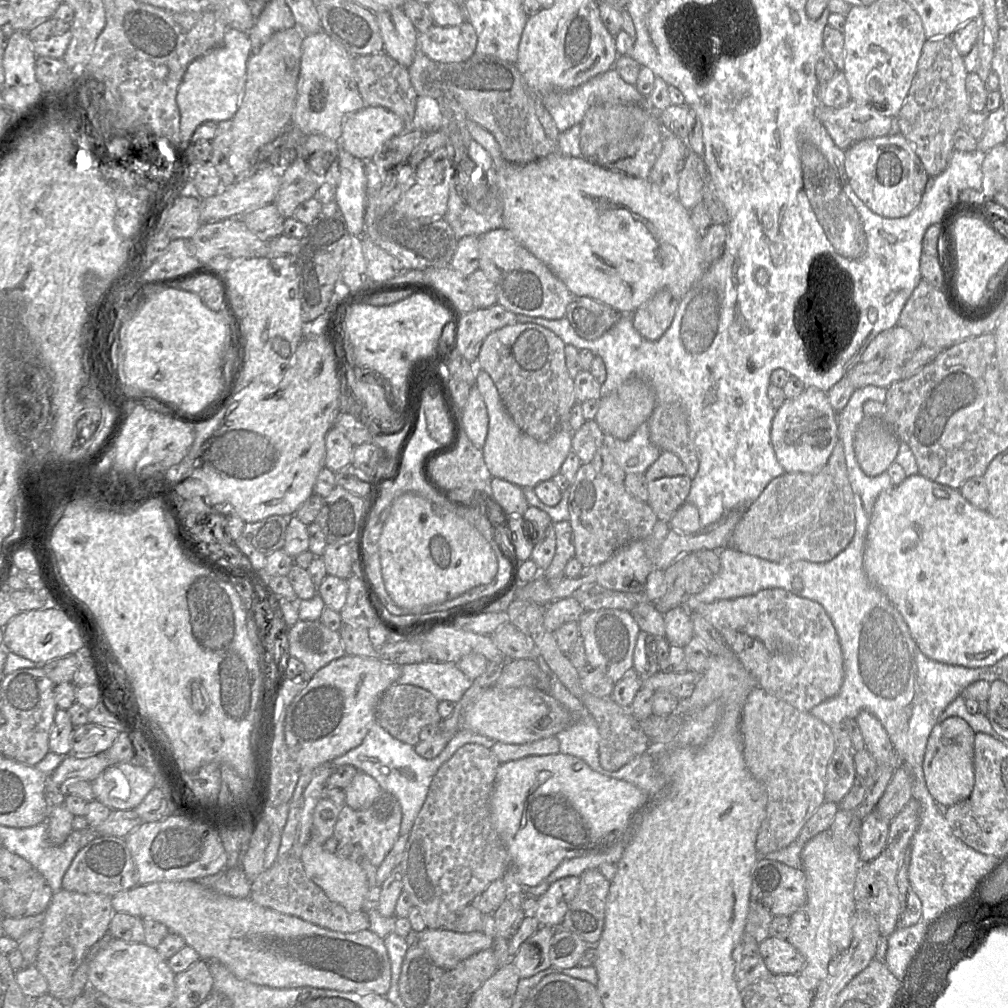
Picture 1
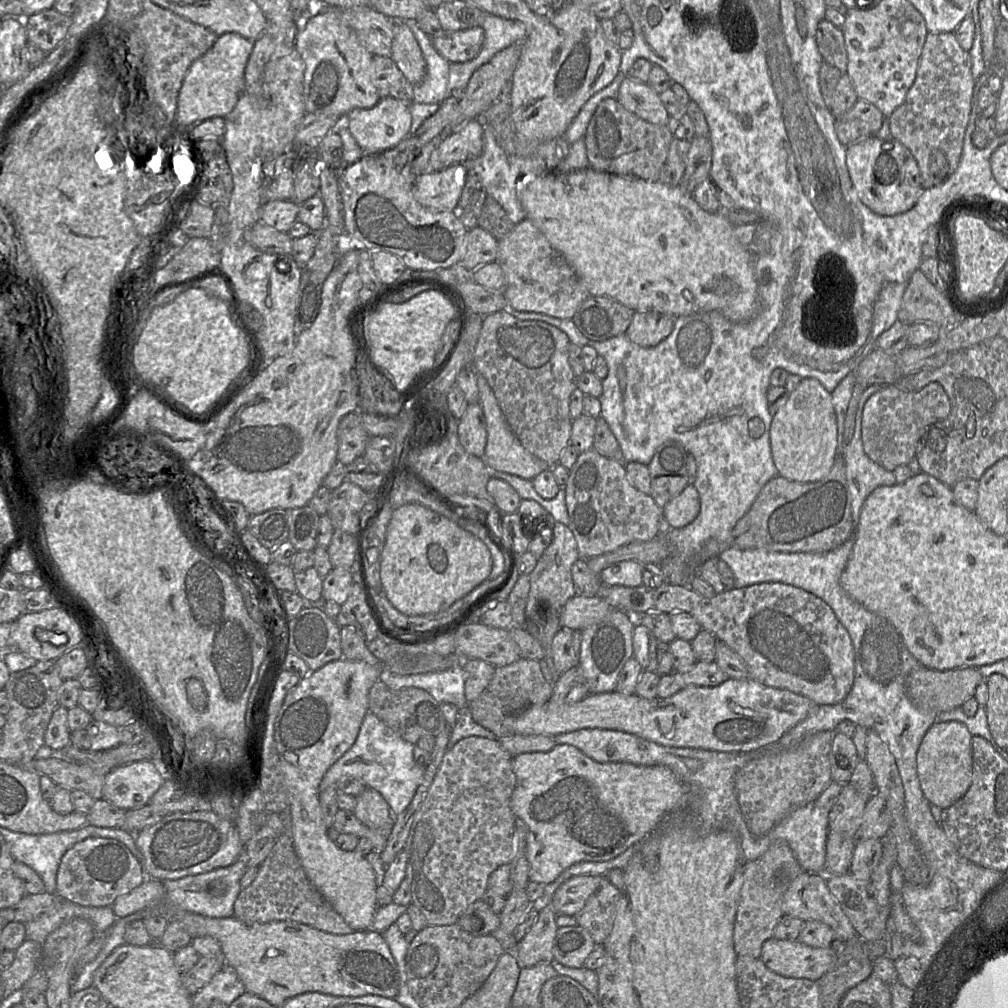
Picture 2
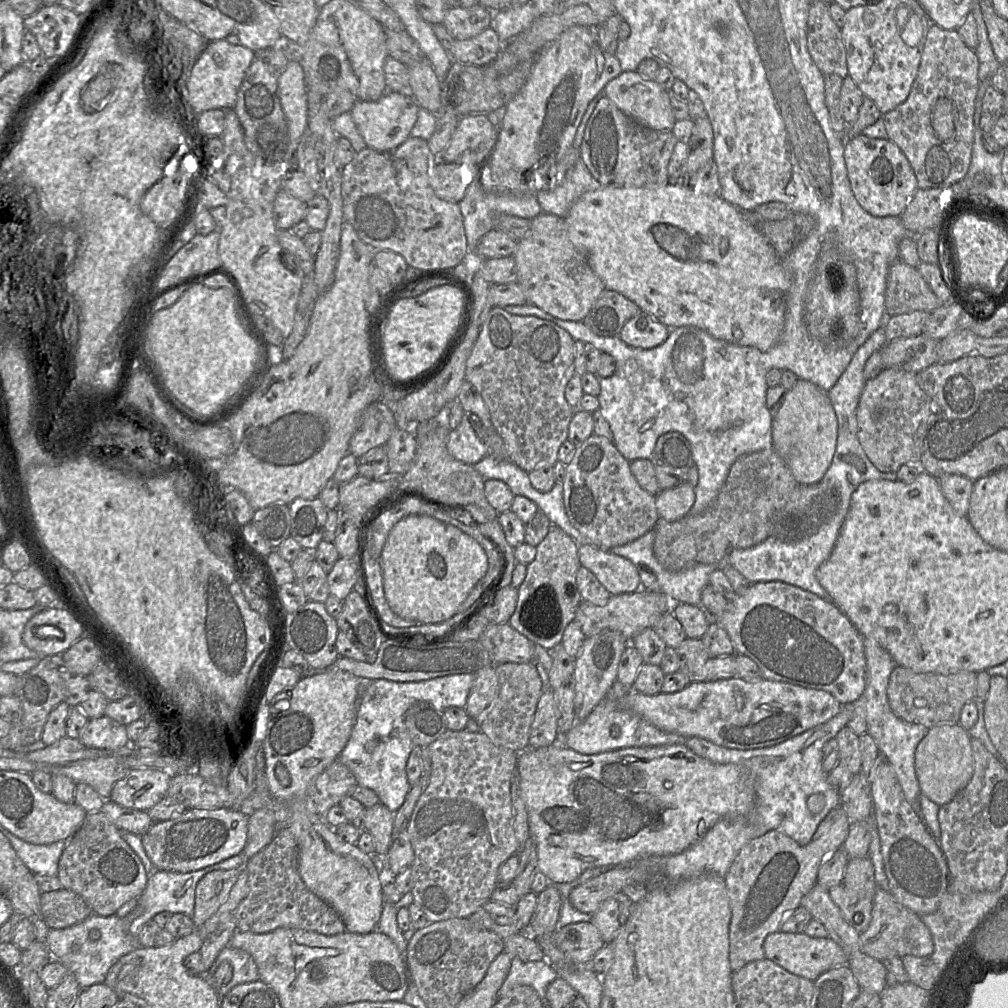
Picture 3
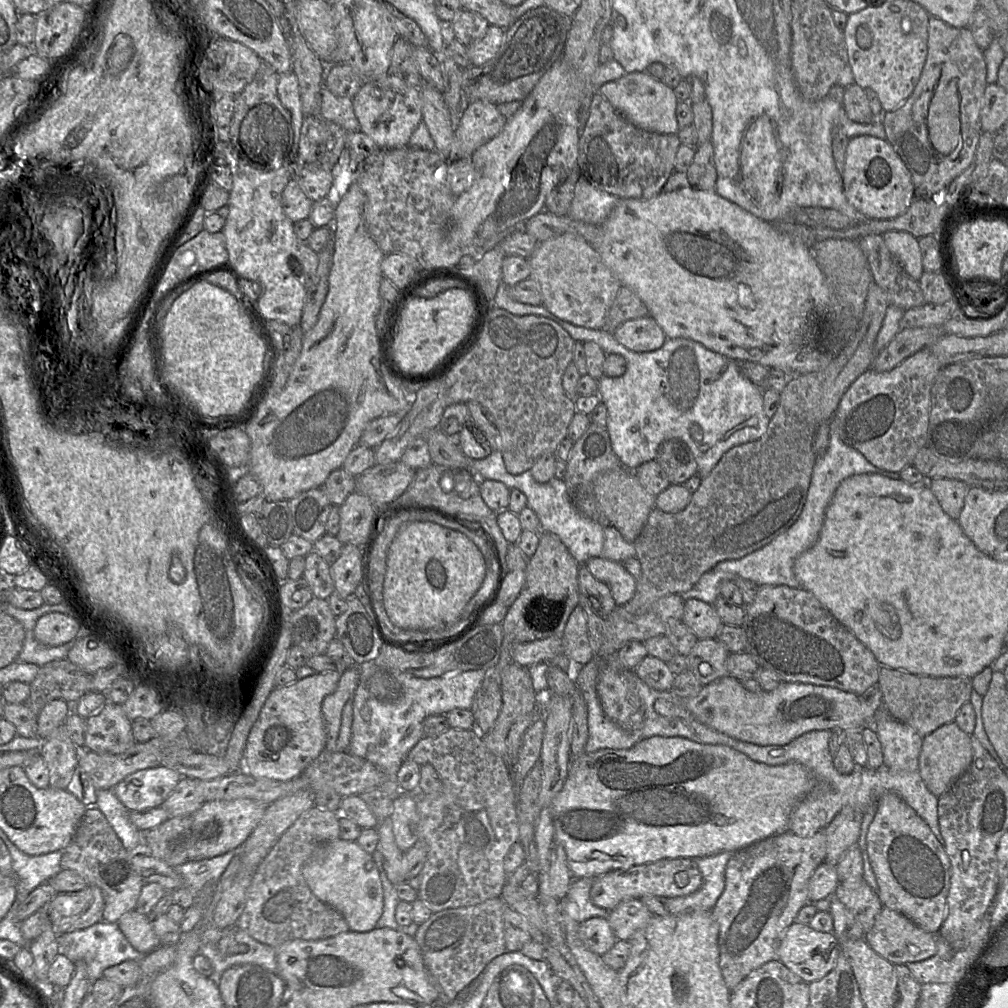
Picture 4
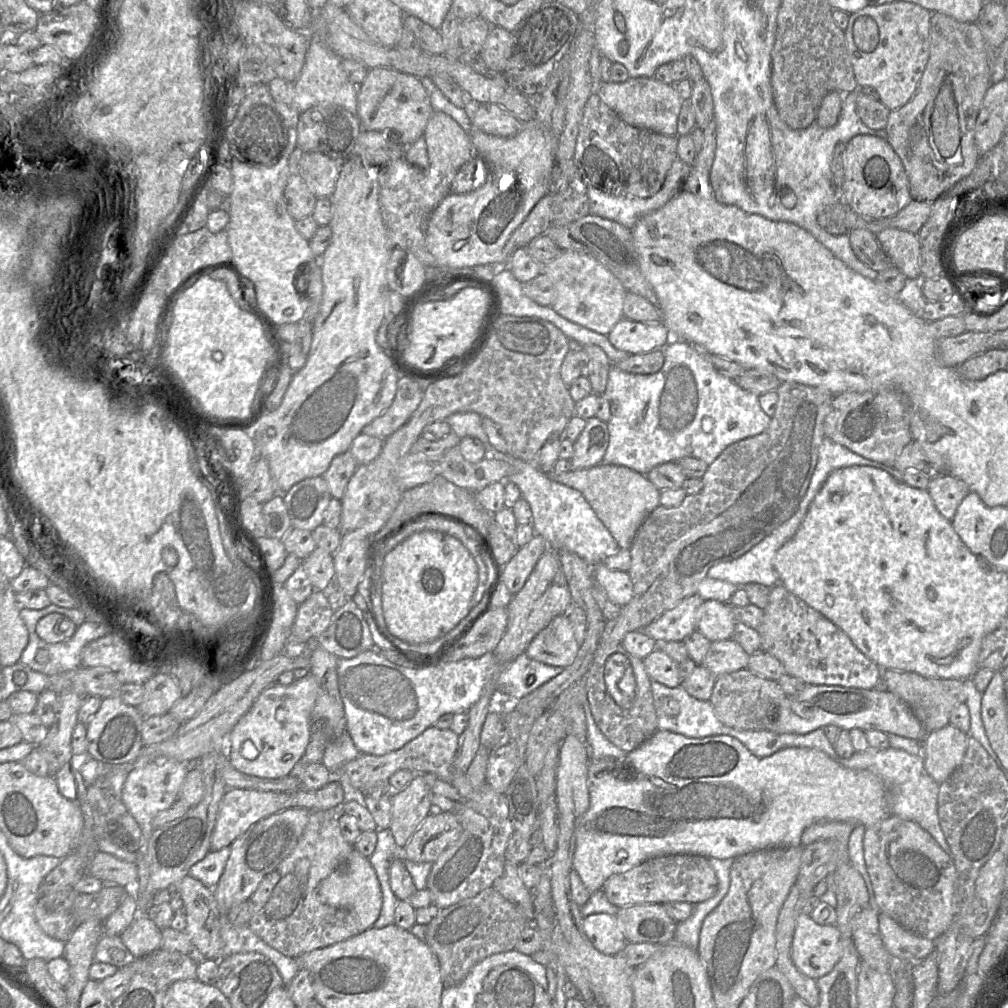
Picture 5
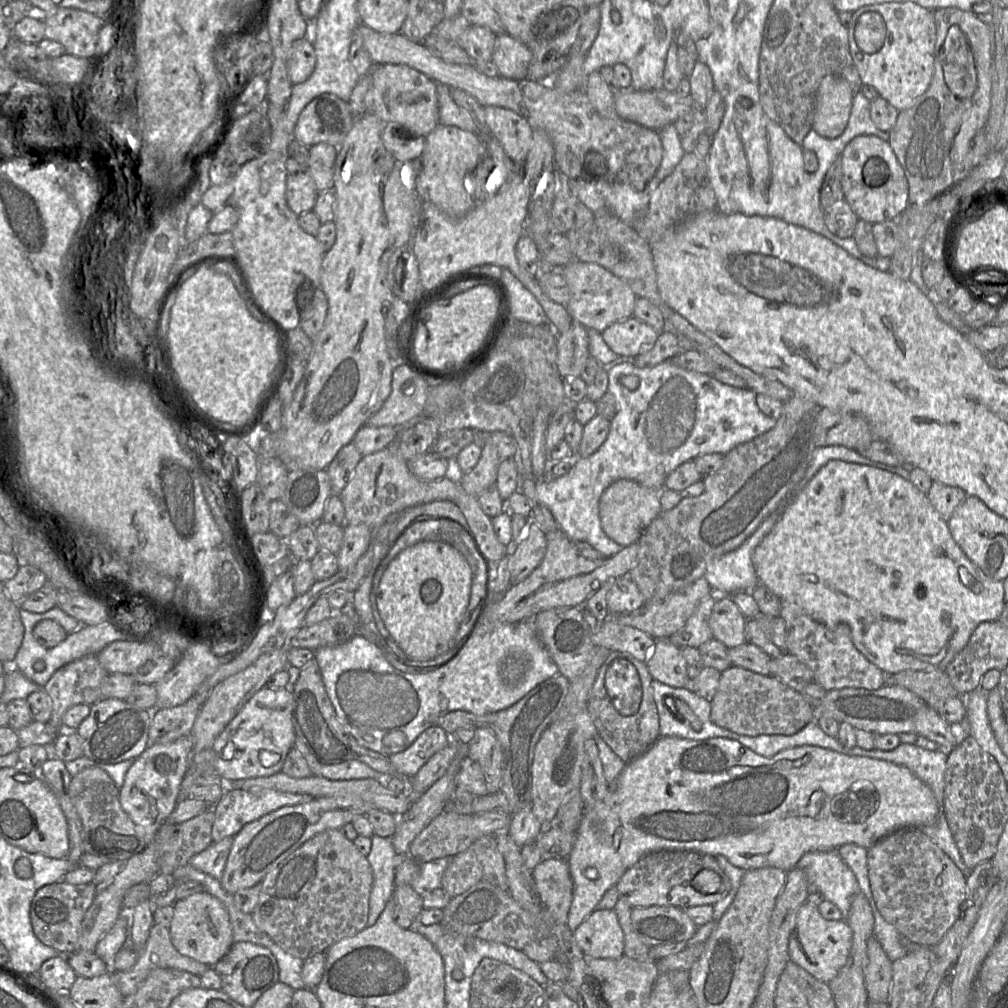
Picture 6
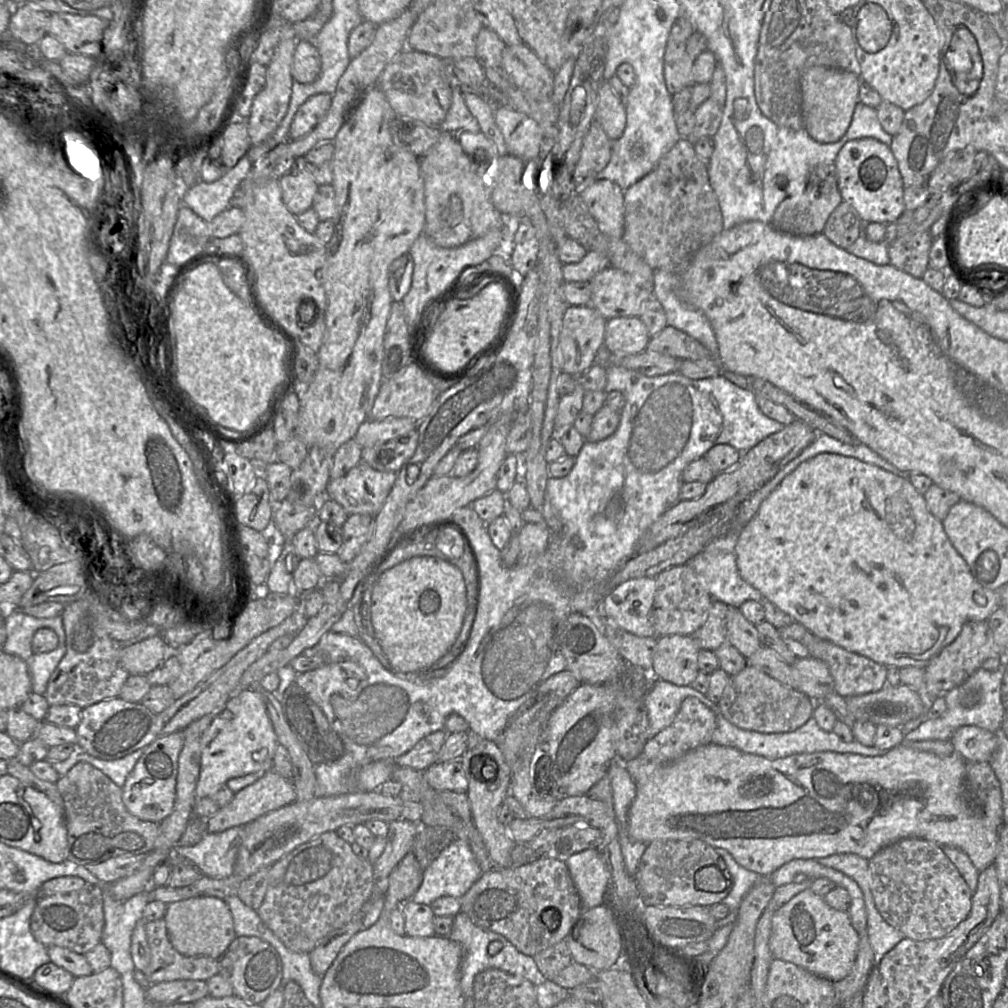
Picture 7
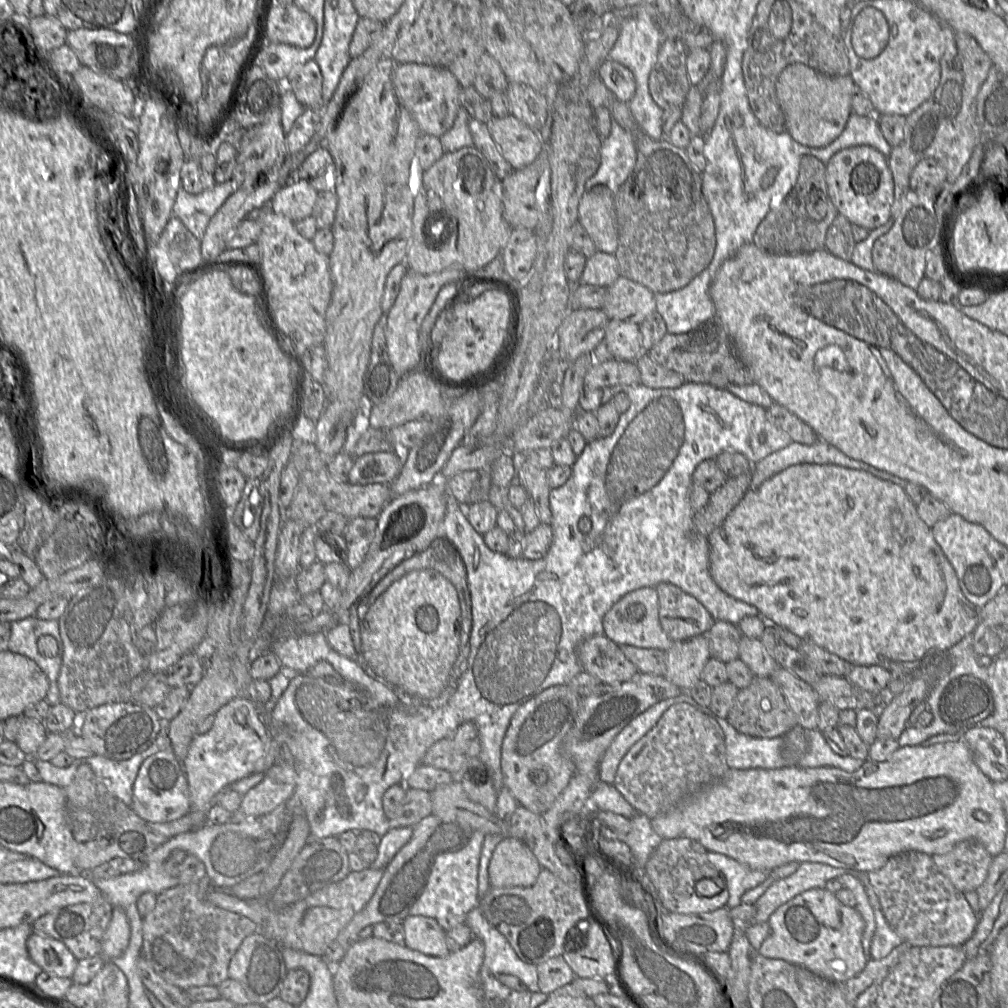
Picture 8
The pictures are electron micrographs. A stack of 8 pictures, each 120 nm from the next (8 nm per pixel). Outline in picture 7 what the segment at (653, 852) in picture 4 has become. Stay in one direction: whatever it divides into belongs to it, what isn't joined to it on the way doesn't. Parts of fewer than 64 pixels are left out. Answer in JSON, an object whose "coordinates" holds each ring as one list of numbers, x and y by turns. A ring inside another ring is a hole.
{"coordinates":[[903,742,881,756,822,751,778,759,768,759,733,747,709,743,688,751,677,760,658,766,645,780,635,781,636,797,628,813,628,833,632,839,647,844,655,840,702,840,714,848,726,849,738,864,762,877,769,877,794,859,820,859,834,854,853,853,870,860,882,848,908,837,925,839,939,846,959,848,969,856,976,869,982,871,994,863,1001,827,989,824,982,811,969,799,965,785,966,765,967,761,956,750,951,754,938,755,907,747],[598,849,574,853,565,863,584,909,604,903,611,886,611,871]]}

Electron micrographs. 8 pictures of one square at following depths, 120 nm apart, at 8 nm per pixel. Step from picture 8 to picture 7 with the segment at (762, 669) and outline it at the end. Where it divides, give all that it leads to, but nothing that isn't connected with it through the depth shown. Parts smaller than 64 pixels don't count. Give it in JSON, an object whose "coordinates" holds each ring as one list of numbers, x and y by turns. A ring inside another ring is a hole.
{"coordinates":[[729,607,727,643,734,646,745,658,762,647,756,626,744,617,740,608]]}

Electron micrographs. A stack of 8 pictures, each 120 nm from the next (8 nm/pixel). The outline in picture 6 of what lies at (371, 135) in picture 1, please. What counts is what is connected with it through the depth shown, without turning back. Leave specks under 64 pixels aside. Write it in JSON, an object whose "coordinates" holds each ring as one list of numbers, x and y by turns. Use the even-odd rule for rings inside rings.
{"coordinates":[[375,65,371,71,371,84,364,99,364,111,376,115,383,124,398,123,398,127,403,127,405,129,404,133,411,136,411,139,407,138,406,140,402,140,396,136,400,141,415,140,418,137,426,138,426,136,439,124,437,83,423,73,407,65]]}

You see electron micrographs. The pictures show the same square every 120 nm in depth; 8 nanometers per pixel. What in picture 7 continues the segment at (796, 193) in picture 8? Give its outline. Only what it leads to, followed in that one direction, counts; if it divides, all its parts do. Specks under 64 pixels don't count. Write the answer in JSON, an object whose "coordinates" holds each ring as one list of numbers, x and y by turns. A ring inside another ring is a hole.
{"coordinates":[[834,163,816,165,810,172,804,192,791,196,782,202,774,212,770,226,777,231,796,236,823,234,828,217,842,201]]}

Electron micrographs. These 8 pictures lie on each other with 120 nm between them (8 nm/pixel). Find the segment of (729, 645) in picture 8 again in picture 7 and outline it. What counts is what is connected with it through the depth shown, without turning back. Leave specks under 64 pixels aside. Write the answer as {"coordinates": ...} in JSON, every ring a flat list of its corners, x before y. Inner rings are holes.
{"coordinates":[[714,600,705,623,691,636,702,650,715,651,727,643,727,617,729,607]]}

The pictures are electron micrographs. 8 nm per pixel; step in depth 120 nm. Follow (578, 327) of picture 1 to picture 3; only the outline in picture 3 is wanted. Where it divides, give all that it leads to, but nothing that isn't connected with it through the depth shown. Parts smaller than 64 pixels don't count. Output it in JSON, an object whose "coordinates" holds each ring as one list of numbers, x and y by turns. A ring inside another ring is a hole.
{"coordinates":[[605,289,582,323,597,335,618,336,624,324,640,312,641,309,622,294]]}

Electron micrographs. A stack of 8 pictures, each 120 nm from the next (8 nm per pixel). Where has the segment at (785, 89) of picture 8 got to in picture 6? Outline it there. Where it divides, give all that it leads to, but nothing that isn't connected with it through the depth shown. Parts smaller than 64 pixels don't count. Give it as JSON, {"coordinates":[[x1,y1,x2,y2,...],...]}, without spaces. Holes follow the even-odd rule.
{"coordinates":[[825,76,816,93,812,130,823,138,839,137,847,126,854,95,844,78]]}

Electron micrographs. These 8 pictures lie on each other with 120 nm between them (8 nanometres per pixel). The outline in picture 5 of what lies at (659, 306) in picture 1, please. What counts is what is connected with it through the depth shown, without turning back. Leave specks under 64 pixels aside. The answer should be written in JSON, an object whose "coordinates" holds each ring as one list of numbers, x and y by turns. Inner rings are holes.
{"coordinates":[[624,317,615,324,607,337,616,349,629,354,663,349,672,340,662,322,642,323]]}

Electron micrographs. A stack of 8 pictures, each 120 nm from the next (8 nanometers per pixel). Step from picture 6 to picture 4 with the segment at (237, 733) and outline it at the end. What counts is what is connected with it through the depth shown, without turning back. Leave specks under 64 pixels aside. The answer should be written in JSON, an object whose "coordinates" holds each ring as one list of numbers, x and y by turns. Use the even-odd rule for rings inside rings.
{"coordinates":[[337,671,319,672,286,686,275,687,249,732,240,771,258,779,282,782,299,777,325,747,321,704,325,696,336,690,340,677,341,672]]}

